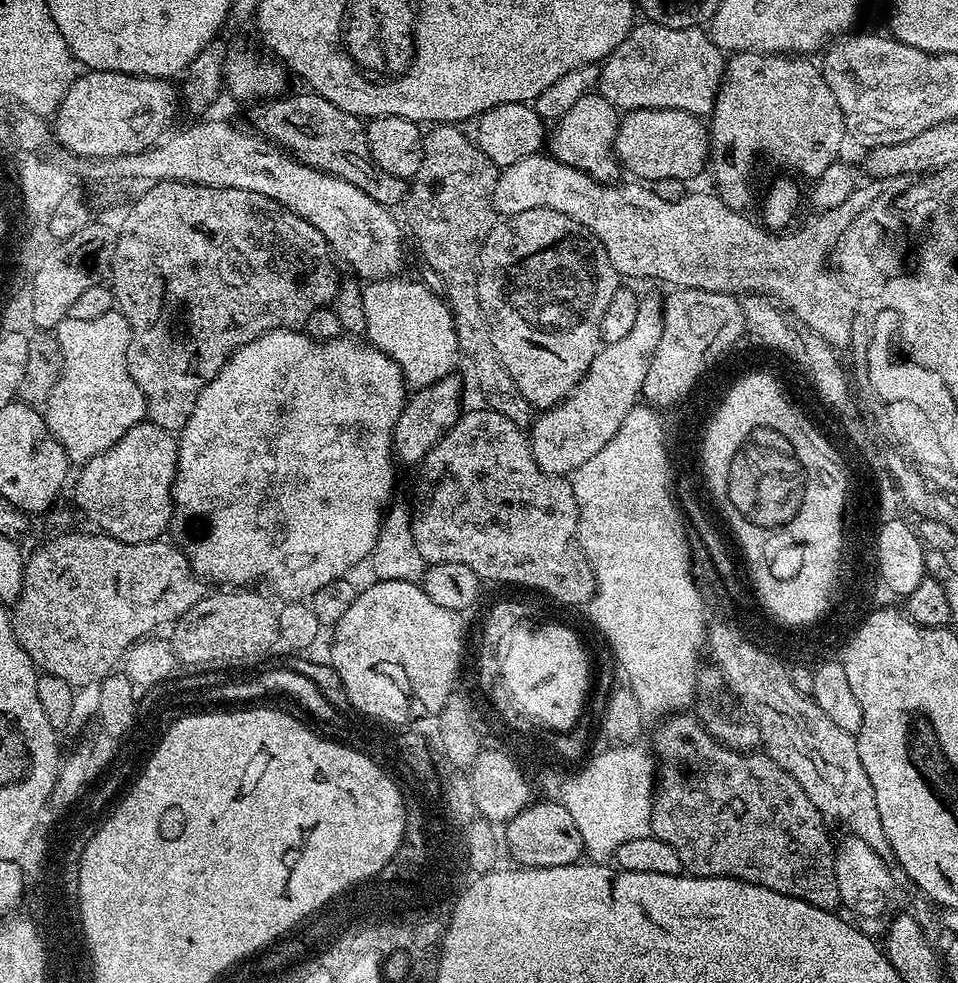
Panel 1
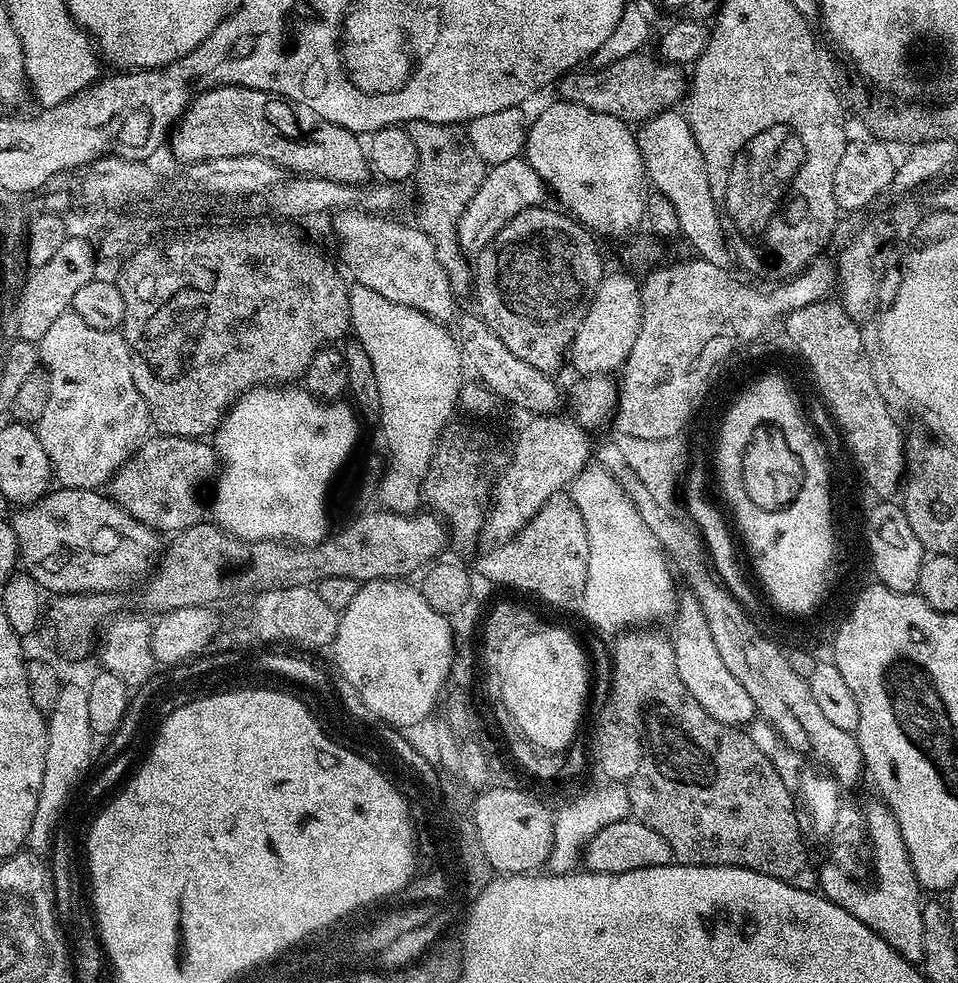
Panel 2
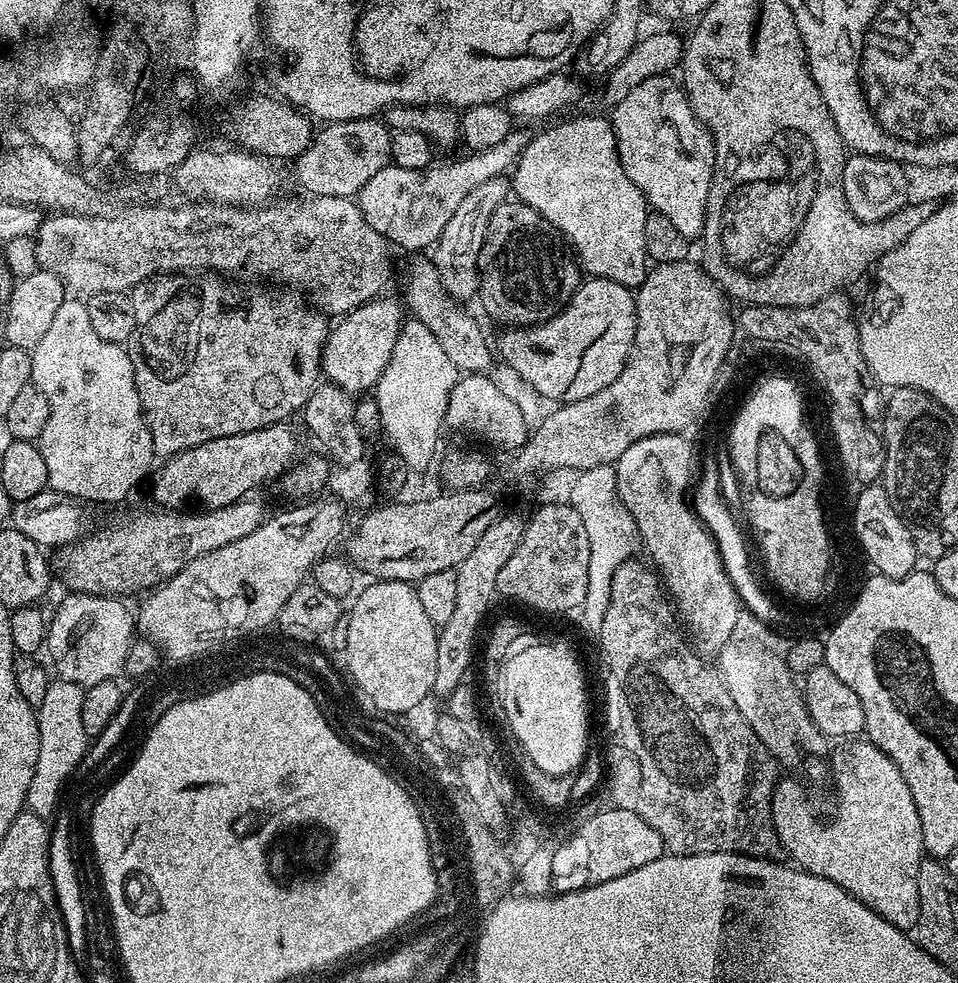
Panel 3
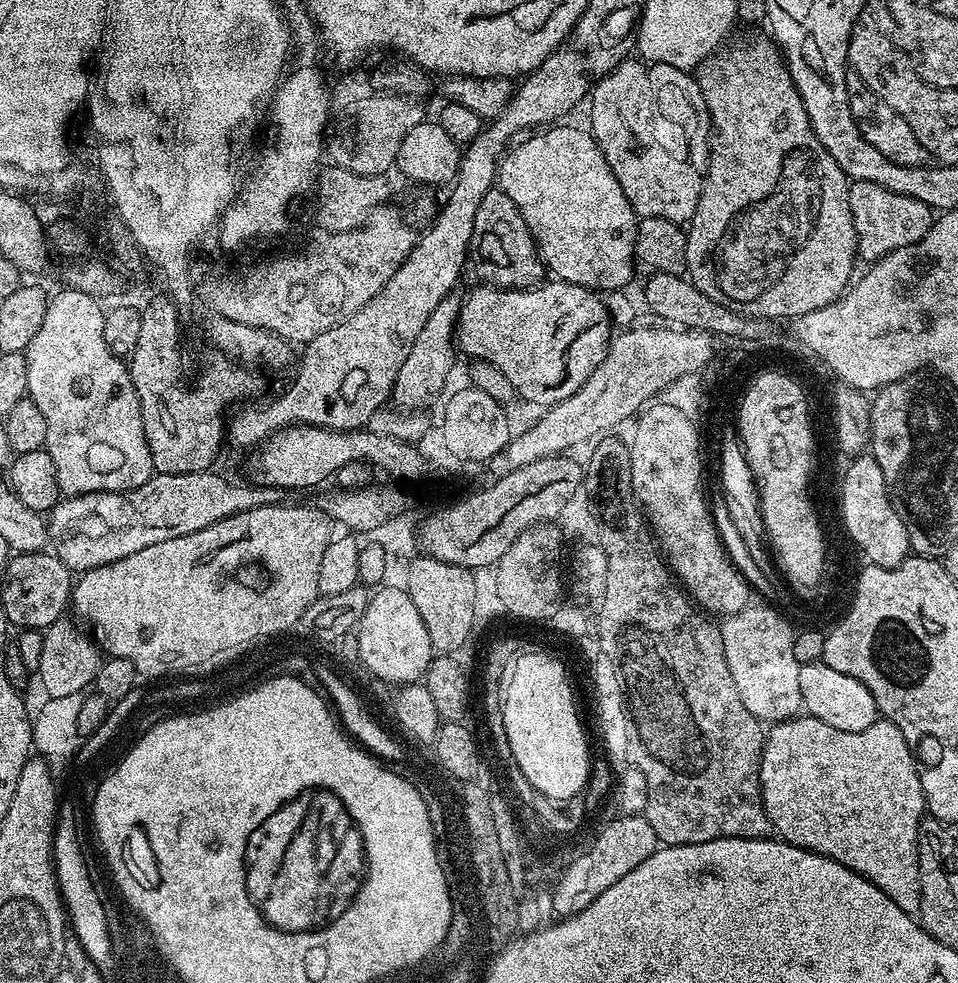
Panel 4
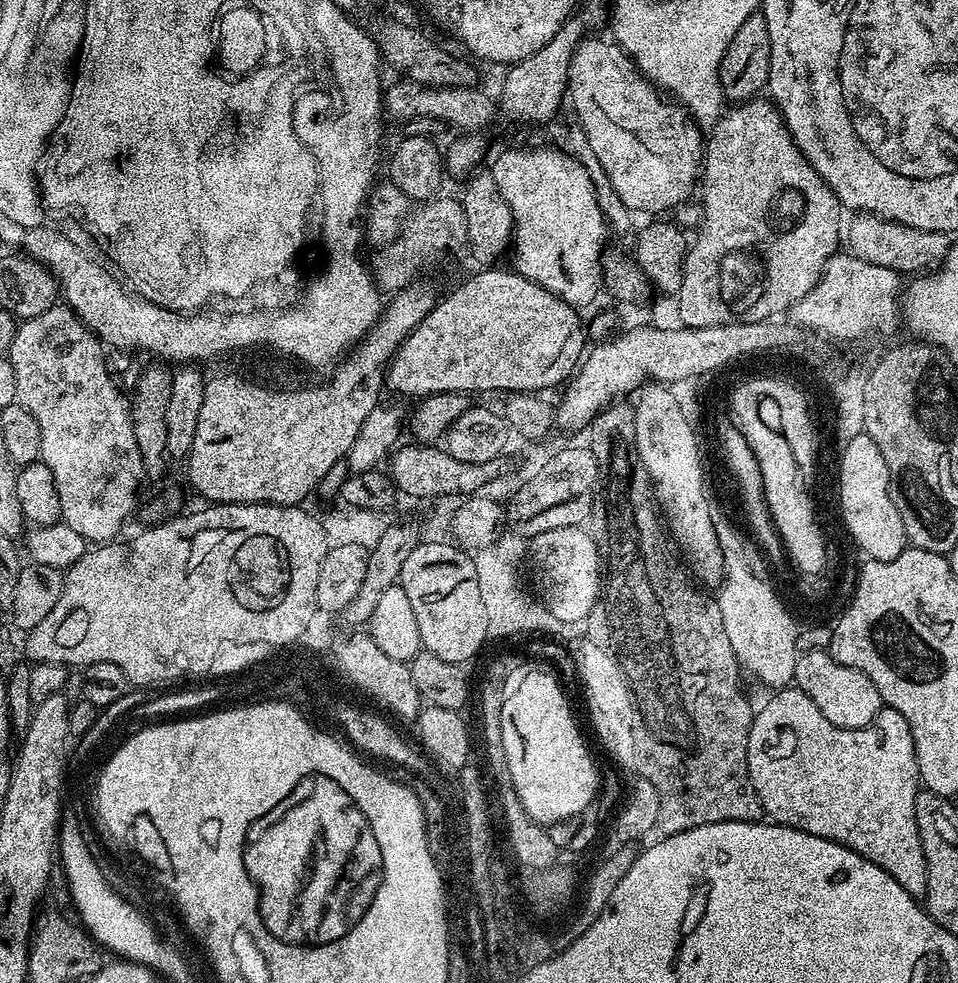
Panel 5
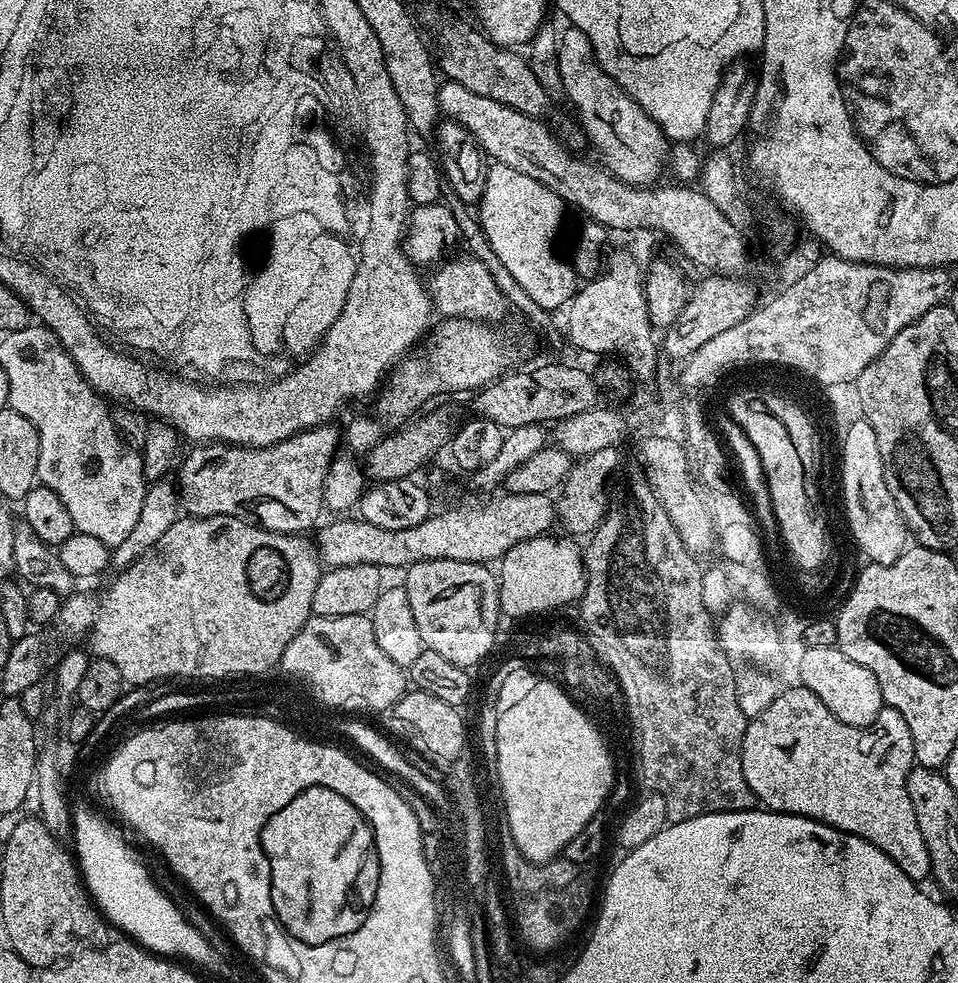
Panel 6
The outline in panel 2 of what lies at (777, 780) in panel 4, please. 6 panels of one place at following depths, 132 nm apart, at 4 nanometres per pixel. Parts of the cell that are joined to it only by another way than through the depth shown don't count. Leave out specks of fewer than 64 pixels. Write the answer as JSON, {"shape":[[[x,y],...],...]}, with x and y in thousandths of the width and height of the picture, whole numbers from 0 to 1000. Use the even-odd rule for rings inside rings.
{"shape":[[[913,816],[904,822],[904,850],[910,857],[910,899],[901,899],[898,895],[885,891],[881,883],[876,883],[873,879],[856,879],[854,883],[854,903],[855,906],[864,916],[868,916],[875,922],[887,926],[896,938],[908,942],[926,958],[929,963],[942,975],[949,977],[951,981],[959,982],[965,975],[965,943],[962,942],[962,930],[965,929],[965,920],[960,910],[962,904],[960,898],[956,895],[954,881],[950,877],[950,869],[946,865],[946,859],[942,857],[942,844],[937,844],[937,836],[933,828],[927,823],[926,818]]]}

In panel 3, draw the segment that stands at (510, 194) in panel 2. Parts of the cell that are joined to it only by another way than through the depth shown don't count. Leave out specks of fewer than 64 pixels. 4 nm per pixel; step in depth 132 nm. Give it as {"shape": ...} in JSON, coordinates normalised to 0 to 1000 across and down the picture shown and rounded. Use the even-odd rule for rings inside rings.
{"shape":[[[525,178],[511,181],[498,192],[492,193],[482,208],[478,210],[461,234],[459,243],[453,249],[453,258],[449,263],[456,273],[460,283],[460,289],[472,304],[479,307],[487,307],[501,296],[501,255],[505,252],[505,239],[509,233],[511,222],[520,210],[531,202],[532,187]]]}

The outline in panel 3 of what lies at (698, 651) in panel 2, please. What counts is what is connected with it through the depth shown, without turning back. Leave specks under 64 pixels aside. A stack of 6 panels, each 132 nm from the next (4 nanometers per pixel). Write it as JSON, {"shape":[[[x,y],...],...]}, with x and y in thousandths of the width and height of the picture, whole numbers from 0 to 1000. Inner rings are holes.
{"shape":[[[706,445],[670,446],[643,467],[641,475],[645,507],[662,527],[667,552],[676,561],[675,569],[683,575],[709,630],[721,646],[727,646],[725,654],[735,655],[736,664],[756,659],[767,648],[764,646],[772,635],[775,615],[759,587],[747,550],[714,515],[717,453]]]}

